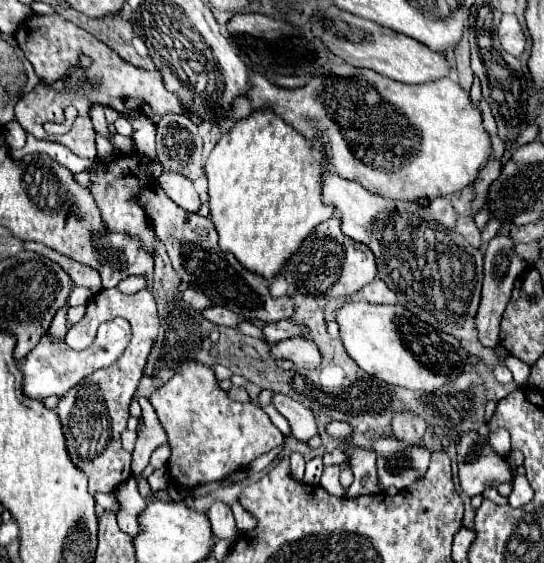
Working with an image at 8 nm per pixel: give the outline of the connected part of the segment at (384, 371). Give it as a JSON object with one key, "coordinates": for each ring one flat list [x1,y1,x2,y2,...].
{"coordinates":[[349,298,335,310,335,322,339,324,341,342,351,360,361,370,379,376,379,380,387,384,431,392,453,382,467,362,467,350,457,338,425,324,401,304,375,306,359,298]]}

